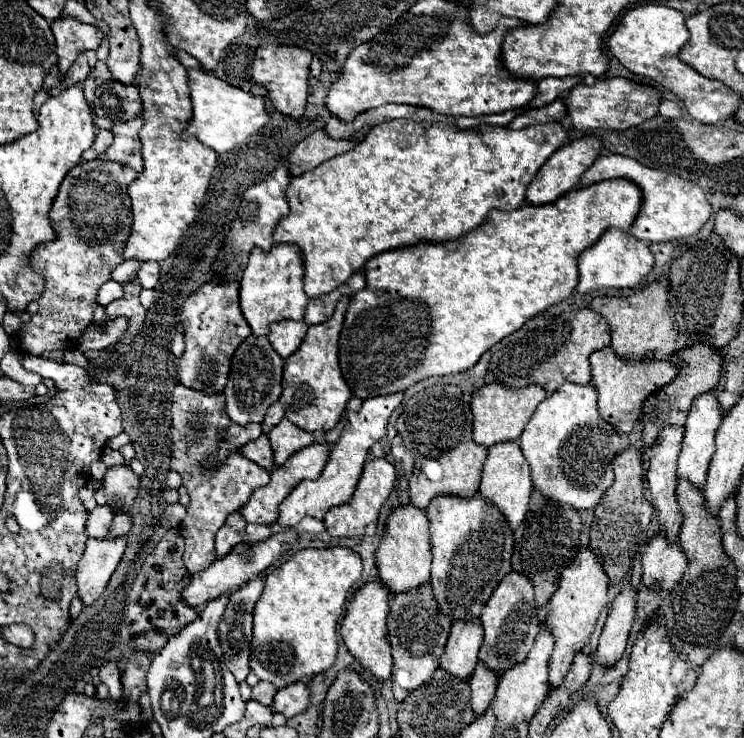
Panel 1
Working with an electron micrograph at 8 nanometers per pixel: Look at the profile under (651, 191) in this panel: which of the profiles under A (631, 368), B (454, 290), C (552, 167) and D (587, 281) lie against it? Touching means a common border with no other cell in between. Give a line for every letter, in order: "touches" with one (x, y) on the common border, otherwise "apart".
A: apart
B: touches (626, 180)
C: touches (588, 168)
D: touches (637, 238)

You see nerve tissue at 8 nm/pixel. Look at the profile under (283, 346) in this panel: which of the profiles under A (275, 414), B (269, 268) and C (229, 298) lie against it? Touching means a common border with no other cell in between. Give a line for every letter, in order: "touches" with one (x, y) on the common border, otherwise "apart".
A: apart
B: touches (280, 321)
C: apart

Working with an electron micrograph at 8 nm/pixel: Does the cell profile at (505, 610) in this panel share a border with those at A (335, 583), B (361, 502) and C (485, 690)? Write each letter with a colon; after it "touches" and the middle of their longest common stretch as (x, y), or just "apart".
A: apart
B: apart
C: touches (488, 667)

